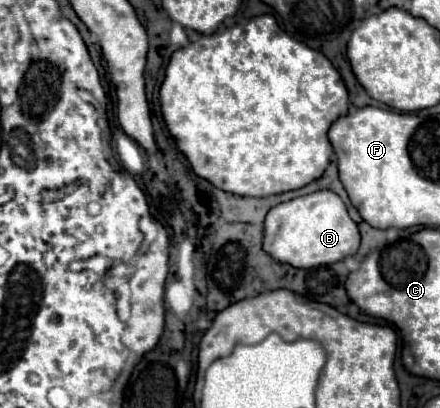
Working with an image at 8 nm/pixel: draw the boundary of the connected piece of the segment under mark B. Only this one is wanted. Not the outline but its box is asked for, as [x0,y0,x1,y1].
[263,190,359,268]

